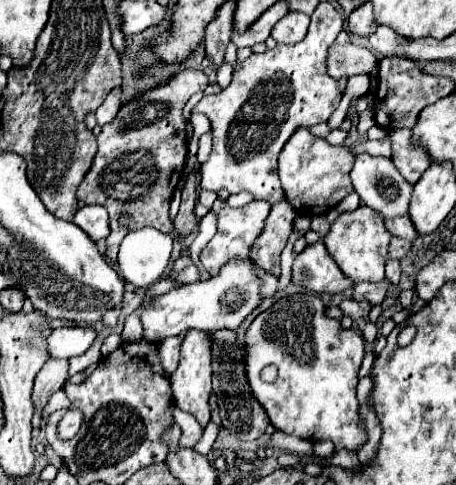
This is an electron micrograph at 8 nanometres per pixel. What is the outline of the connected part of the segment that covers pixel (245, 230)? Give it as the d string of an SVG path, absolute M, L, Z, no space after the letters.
M215 200L213 212L217 212L217 216L219 216L217 234L209 240L209 244L199 254L199 260L201 260L203 268L211 276L215 276L219 272L219 268L225 262L229 262L231 258L245 258L245 256L249 256L249 248L251 248L253 240L259 236L259 232L263 230L263 222L267 218L269 208L271 208L271 204L263 202L263 200L253 200L253 202L249 202L249 204L241 206L241 208L231 208L223 200Z

